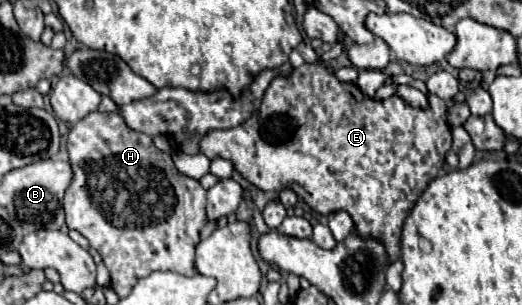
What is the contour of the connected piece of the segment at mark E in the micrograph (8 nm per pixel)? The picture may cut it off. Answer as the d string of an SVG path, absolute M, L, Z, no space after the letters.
M303 64L301 68L295 68L289 76L277 76L273 78L273 82L269 84L269 88L265 90L263 94L263 100L261 100L261 106L259 110L249 118L245 120L243 124L235 126L235 128L229 128L229 130L213 130L209 132L203 140L201 140L201 152L207 156L207 158L215 158L215 156L221 156L221 158L227 158L235 164L235 170L247 178L253 186L257 186L259 190L283 190L283 188L289 188L293 190L299 198L303 198L307 202L307 206L319 214L335 214L335 212L347 212L351 218L353 218L353 232L359 236L359 238L371 238L371 240L377 240L385 246L385 252L387 252L387 264L393 264L397 262L399 258L399 240L401 240L401 226L403 226L403 220L407 218L411 206L417 202L419 194L423 192L423 186L427 186L427 182L431 182L431 178L437 178L441 174L441 168L445 164L445 154L447 150L451 150L451 144L453 144L453 136L451 136L451 128L447 124L447 108L452 106L455 101L465 101L465 93L459 92L449 102L441 100L438 96L431 96L429 98L429 108L427 110L419 110L419 108L413 108L409 106L403 98L399 98L397 94L393 94L391 98L387 100L373 100L369 96L365 96L357 84L343 84L339 82L333 74L327 72L327 68L323 64Z

